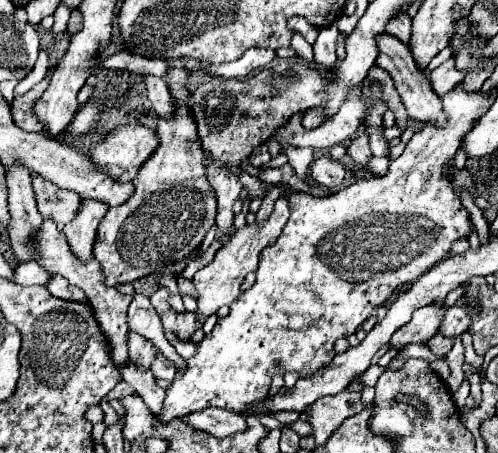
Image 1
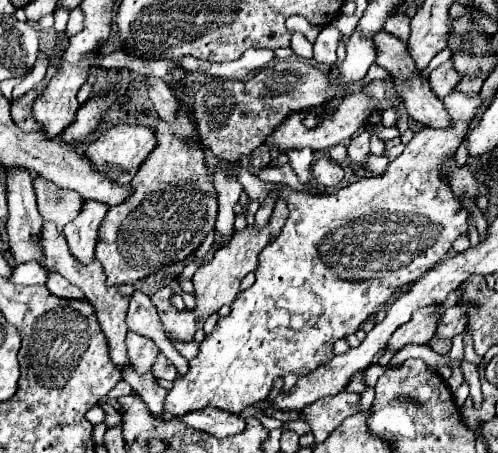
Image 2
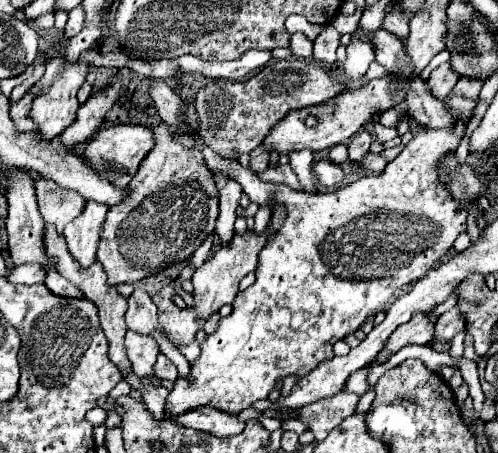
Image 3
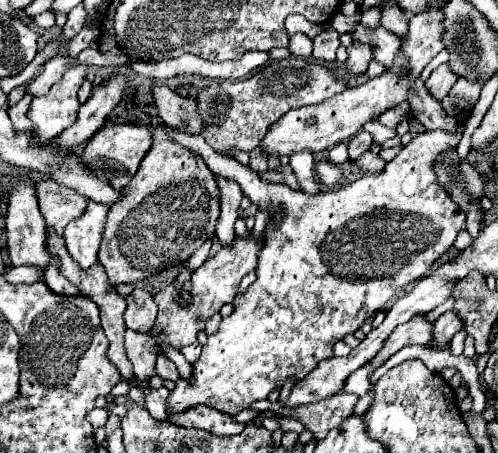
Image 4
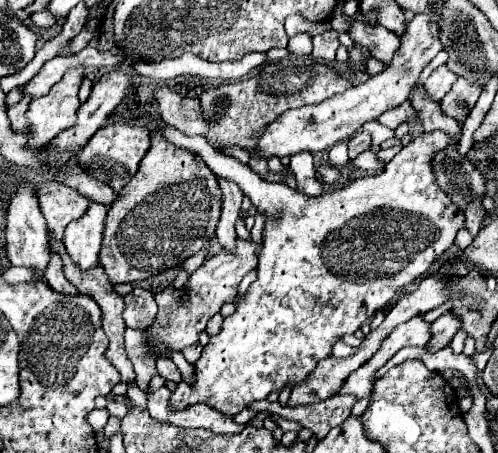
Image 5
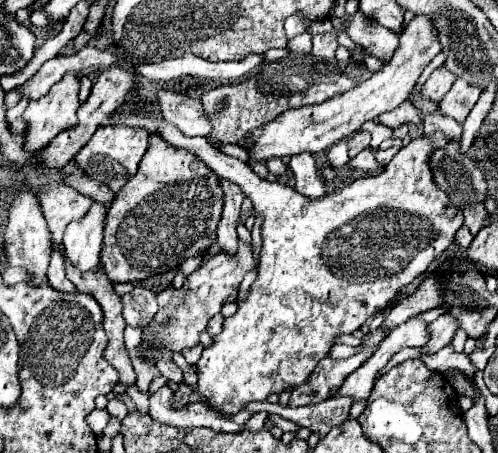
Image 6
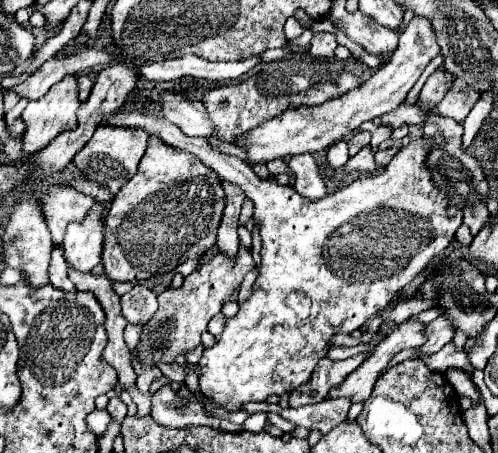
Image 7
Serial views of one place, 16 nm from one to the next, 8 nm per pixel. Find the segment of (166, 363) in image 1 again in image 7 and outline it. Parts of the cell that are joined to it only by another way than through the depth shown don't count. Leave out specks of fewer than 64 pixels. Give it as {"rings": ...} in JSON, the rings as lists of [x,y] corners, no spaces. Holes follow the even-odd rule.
{"rings":[[[160,364],[160,370],[162,370],[162,374],[166,378],[170,378],[172,382],[178,382],[178,384],[182,384],[184,378],[186,378],[186,374],[188,374],[188,370],[182,368],[182,366],[178,366],[178,364]]]}

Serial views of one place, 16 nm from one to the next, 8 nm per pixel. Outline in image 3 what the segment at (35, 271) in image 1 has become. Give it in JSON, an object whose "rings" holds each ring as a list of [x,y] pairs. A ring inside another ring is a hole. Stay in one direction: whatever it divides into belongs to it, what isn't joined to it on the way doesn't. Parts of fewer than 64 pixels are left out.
{"rings":[[[26,264],[26,266],[16,266],[8,272],[6,276],[8,282],[12,284],[34,284],[34,282],[44,282],[44,270],[36,268],[36,264]]]}

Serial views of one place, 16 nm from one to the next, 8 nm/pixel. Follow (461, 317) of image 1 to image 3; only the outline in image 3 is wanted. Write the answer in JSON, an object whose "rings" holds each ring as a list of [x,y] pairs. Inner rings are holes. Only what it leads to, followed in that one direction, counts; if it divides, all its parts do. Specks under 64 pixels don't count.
{"rings":[[[456,308],[444,312],[434,326],[434,342],[450,342],[454,334],[464,330],[464,318],[460,316],[460,312],[456,312]]]}

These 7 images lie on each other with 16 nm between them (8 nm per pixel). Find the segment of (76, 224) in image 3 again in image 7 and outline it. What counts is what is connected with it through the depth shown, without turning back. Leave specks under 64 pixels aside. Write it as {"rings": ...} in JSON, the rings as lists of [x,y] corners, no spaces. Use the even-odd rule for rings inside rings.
{"rings":[[[100,206],[92,210],[88,220],[70,224],[64,236],[64,258],[70,268],[90,272],[102,260],[104,234],[100,228]]]}

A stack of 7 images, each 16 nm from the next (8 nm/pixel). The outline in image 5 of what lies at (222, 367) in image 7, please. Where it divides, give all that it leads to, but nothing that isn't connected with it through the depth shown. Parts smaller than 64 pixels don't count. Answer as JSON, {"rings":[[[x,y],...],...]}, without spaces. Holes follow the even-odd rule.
{"rings":[[[112,116],[110,120],[112,120],[112,122],[130,124],[130,126],[142,126],[142,128],[148,128],[150,132],[160,130],[160,132],[164,134],[164,138],[166,138],[168,142],[172,142],[174,146],[180,146],[180,148],[184,148],[184,150],[200,156],[200,158],[206,162],[206,166],[208,166],[216,176],[236,182],[236,184],[242,188],[242,192],[252,200],[252,204],[254,204],[254,208],[256,208],[256,214],[262,214],[262,216],[264,216],[262,250],[260,250],[260,262],[258,262],[258,278],[256,278],[256,282],[250,286],[248,294],[246,294],[242,300],[236,300],[236,314],[232,314],[230,318],[224,318],[220,334],[212,336],[212,338],[210,338],[210,344],[204,346],[200,360],[194,364],[194,368],[196,368],[196,378],[198,378],[196,384],[190,386],[190,384],[186,384],[186,382],[180,382],[178,388],[174,390],[174,394],[172,394],[172,408],[176,408],[176,410],[186,408],[186,406],[196,404],[196,402],[204,402],[204,404],[216,408],[218,412],[224,412],[224,414],[230,414],[230,416],[232,416],[232,414],[238,414],[238,412],[240,412],[244,406],[248,406],[250,402],[266,400],[268,394],[272,394],[272,392],[282,392],[286,386],[296,386],[296,384],[304,382],[304,380],[308,378],[308,372],[312,372],[322,358],[328,358],[328,356],[330,356],[330,350],[332,350],[334,342],[336,342],[340,336],[356,332],[356,330],[358,330],[368,318],[372,318],[376,312],[386,310],[388,304],[392,302],[392,298],[396,296],[396,292],[398,292],[400,288],[408,286],[408,284],[414,282],[418,276],[426,274],[426,272],[430,270],[432,262],[434,262],[436,258],[440,258],[440,256],[454,244],[456,232],[464,226],[464,212],[462,212],[456,204],[450,202],[450,198],[448,198],[446,192],[442,192],[442,190],[438,188],[436,178],[434,178],[434,172],[432,172],[432,166],[430,166],[432,156],[434,156],[440,148],[446,148],[448,144],[452,144],[452,138],[446,136],[444,132],[432,132],[432,134],[422,134],[422,136],[414,138],[408,146],[404,146],[404,148],[386,164],[386,168],[384,168],[380,174],[366,176],[366,178],[358,178],[358,180],[354,180],[352,184],[348,184],[348,186],[344,186],[344,188],[340,188],[340,190],[326,192],[324,196],[318,196],[316,200],[312,200],[310,196],[304,196],[304,194],[292,190],[292,188],[286,186],[286,184],[276,184],[276,182],[266,182],[266,180],[262,180],[256,172],[252,172],[252,168],[250,168],[248,164],[242,164],[240,160],[236,160],[236,158],[232,158],[232,156],[226,156],[226,154],[218,152],[216,148],[212,148],[204,136],[186,136],[186,134],[182,134],[178,128],[174,128],[172,124],[164,122],[162,118],[160,118],[160,120],[148,120],[148,118],[140,118],[140,116]]]}

